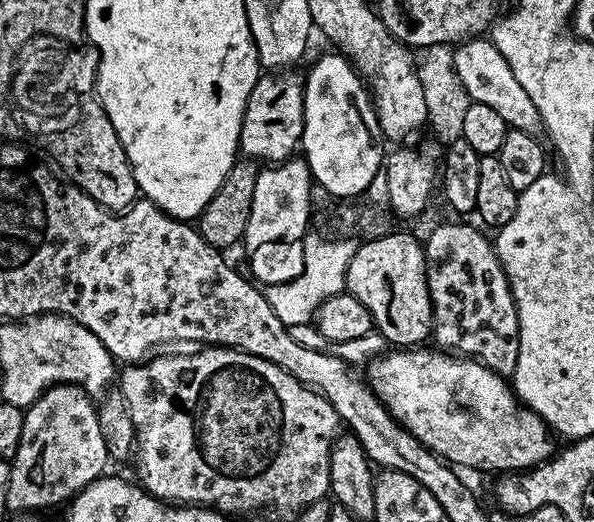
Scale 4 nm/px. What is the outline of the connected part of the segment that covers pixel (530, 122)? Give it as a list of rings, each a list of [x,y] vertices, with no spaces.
[[[472,38],[456,45],[454,51],[453,64],[457,68],[457,76],[461,84],[465,84],[465,92],[472,102],[483,103],[496,109],[505,120],[508,129],[534,135],[543,130],[543,121],[537,106],[529,99],[528,92],[518,83],[513,70],[490,39]]]

